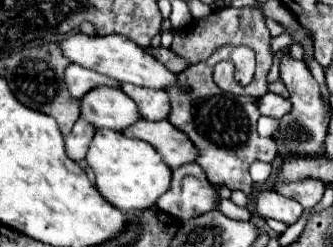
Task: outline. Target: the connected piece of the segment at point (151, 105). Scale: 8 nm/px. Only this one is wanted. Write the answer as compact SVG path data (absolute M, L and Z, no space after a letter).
M121 83L121 89L137 103L141 117L149 121L167 119L169 113L169 99L167 93L161 89L149 89L149 87L137 87L129 83Z

